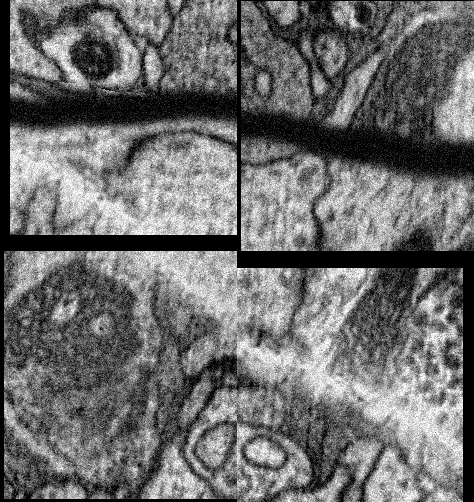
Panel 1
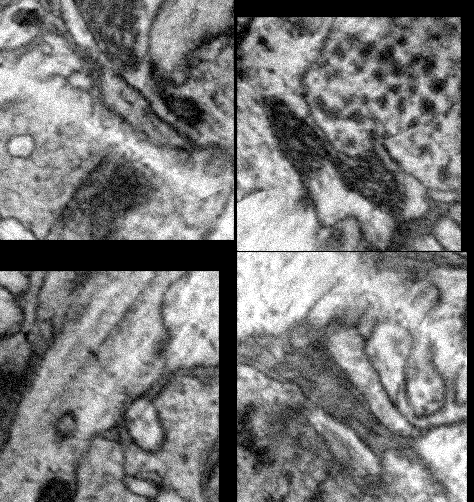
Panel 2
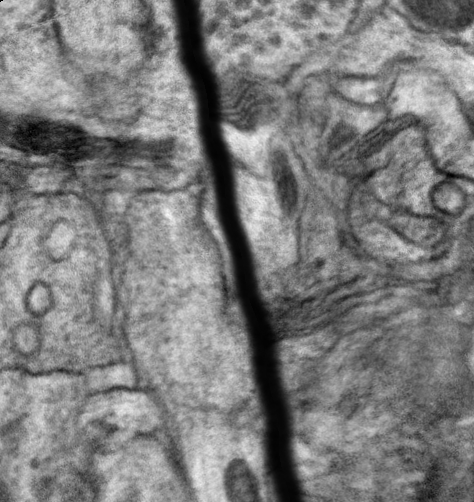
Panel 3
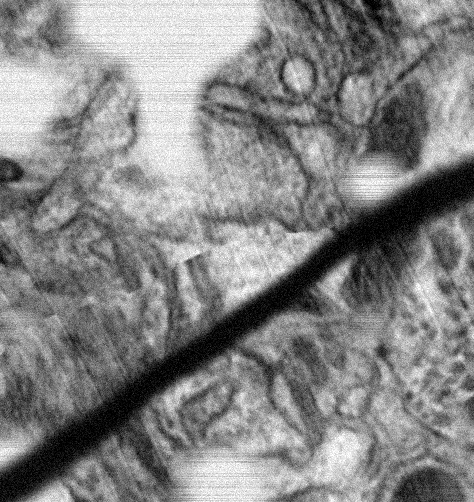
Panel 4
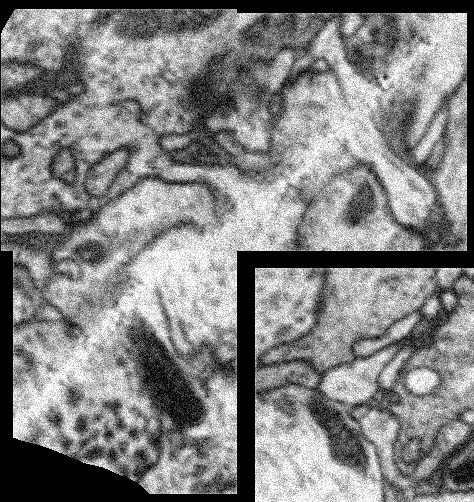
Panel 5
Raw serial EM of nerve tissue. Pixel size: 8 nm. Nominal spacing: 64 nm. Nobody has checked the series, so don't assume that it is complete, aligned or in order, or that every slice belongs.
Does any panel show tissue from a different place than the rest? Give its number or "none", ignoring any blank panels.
none

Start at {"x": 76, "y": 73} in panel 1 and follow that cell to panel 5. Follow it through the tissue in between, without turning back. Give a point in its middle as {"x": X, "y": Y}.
{"x": 409, "y": 196}

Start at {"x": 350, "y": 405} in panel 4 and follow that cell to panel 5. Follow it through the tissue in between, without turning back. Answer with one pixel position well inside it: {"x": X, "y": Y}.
{"x": 33, "y": 256}

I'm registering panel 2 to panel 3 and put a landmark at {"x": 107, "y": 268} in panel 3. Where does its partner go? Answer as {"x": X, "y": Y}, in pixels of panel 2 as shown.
{"x": 89, "y": 169}

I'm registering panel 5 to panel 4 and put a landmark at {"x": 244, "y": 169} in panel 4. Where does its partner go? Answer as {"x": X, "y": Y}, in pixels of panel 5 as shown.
{"x": 359, "y": 313}

